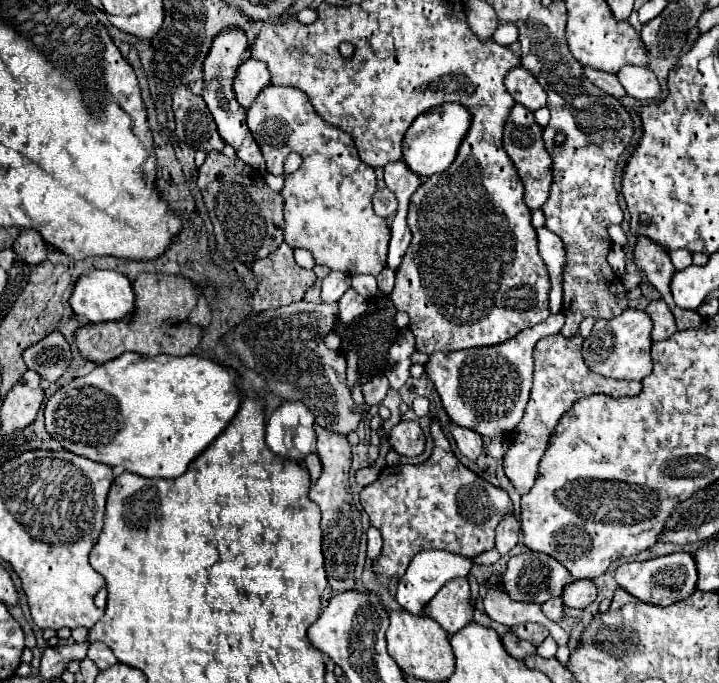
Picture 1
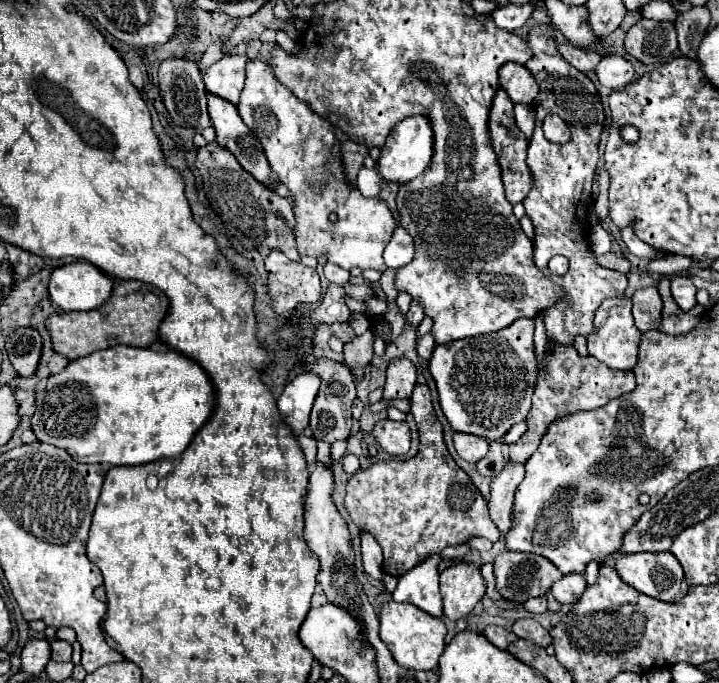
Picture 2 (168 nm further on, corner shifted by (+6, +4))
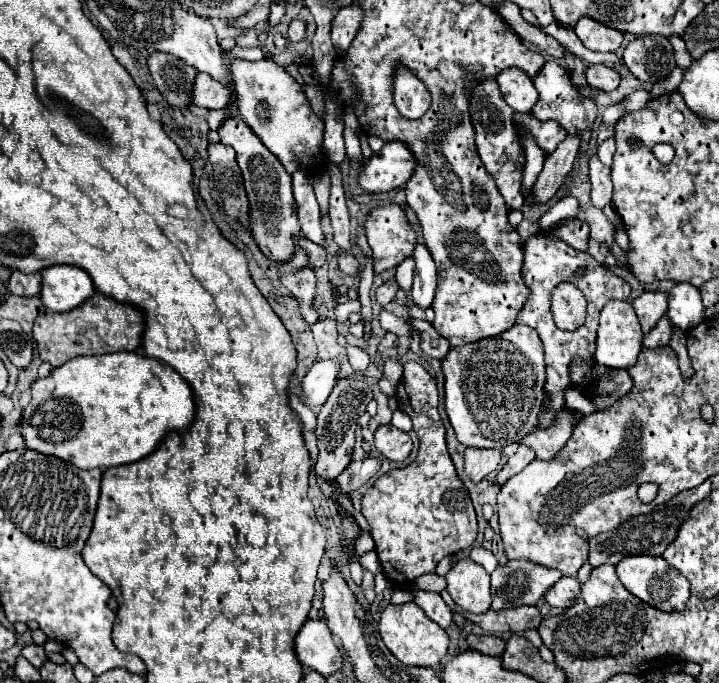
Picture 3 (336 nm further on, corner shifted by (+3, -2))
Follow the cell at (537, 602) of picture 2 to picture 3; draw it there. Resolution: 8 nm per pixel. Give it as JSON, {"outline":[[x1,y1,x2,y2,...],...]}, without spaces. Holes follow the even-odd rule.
{"outline":[[446,589,440,595,452,611,459,612,466,619,479,624,485,632,495,634,495,636,505,634,505,632,523,632,527,628,537,628,543,620,541,612,535,606,517,606,517,608,499,610,499,612,487,610,483,614,473,614,457,608]]}

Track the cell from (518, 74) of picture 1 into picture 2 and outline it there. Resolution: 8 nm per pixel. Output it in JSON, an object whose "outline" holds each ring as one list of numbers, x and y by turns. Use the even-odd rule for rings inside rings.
{"outline":[[508,62,500,68,500,86,508,92,514,104,532,104,538,96,538,82,522,64]]}

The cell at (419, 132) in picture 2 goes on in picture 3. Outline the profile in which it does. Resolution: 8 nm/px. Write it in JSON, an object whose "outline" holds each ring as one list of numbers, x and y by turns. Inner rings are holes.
{"outline":[[393,140,387,142,379,154,373,154,373,158,361,166,359,184,367,192,391,192,397,188,403,188,413,172,417,168,417,160,413,158,413,152,405,142]]}

